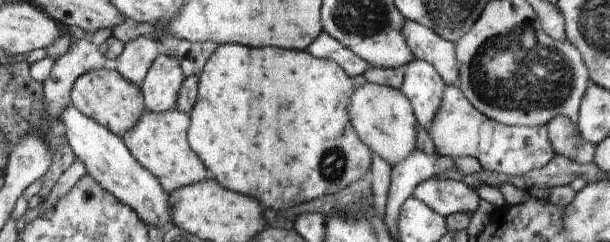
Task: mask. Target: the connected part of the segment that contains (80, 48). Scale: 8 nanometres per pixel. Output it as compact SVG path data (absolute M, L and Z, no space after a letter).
M90 37L77 39L70 52L57 61L52 77L44 83L46 111L52 115L48 117L48 126L52 125L52 119L60 120L58 115L62 115L70 105L73 105L72 93L80 77L110 65L112 63L104 55L102 47L96 45Z

